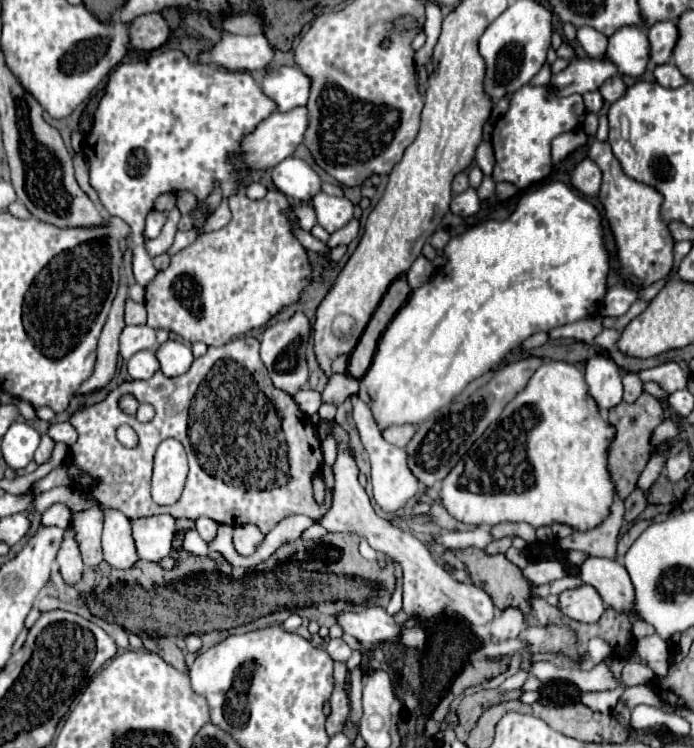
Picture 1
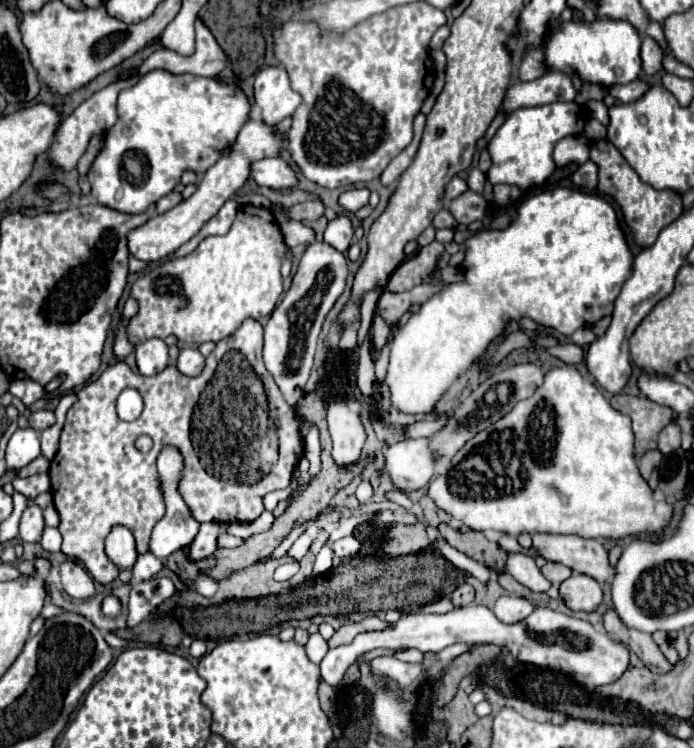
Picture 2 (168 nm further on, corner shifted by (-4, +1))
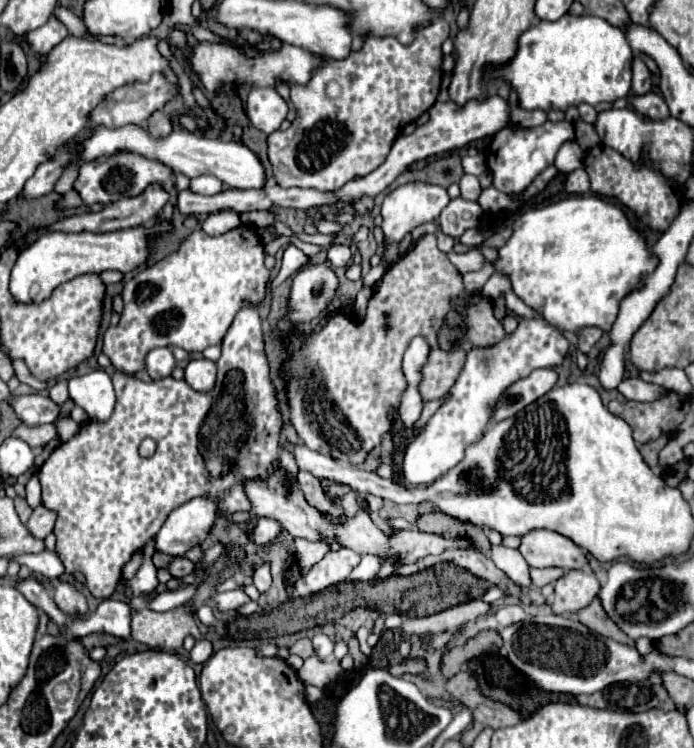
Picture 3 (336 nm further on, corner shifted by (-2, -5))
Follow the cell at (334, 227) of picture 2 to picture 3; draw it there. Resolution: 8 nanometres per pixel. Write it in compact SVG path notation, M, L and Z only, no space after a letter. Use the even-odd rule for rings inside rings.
M332 246L330 250L328 250L328 260L330 260L330 264L332 266L348 266L350 264L350 260L352 260L352 250L348 248L348 246Z

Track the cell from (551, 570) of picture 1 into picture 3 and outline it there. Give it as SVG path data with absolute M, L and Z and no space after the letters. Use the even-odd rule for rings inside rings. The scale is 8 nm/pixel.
M532 568L530 570L530 578L532 578L532 584L542 588L544 584L550 584L550 582L556 582L560 576L564 574L562 568Z

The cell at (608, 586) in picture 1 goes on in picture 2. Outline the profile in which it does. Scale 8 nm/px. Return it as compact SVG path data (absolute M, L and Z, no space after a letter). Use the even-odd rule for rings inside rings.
M534 534L534 546L550 562L560 562L574 572L592 576L596 582L604 584L616 574L608 560L608 550L600 540L586 540L580 536L554 536L554 534Z

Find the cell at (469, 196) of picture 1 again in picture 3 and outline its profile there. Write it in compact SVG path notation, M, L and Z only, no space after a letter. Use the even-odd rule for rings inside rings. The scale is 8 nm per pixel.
M456 198L442 210L438 224L444 234L458 240L466 230L478 226L480 216L482 216L482 208L478 206L478 202Z

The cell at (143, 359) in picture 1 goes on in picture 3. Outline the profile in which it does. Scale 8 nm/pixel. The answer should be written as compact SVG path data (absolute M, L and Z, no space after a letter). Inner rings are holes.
M154 348L146 356L146 370L152 380L162 380L162 378L170 376L174 366L176 366L176 360L174 360L170 348Z

